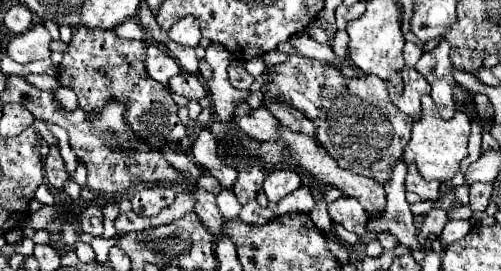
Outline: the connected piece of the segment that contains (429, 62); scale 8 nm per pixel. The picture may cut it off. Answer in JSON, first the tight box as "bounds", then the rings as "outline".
{"bounds":[414,40,456,118],"outline":[[[442,40],[438,48],[424,52],[414,66],[430,82],[432,98],[442,118],[452,118],[452,114],[456,114],[456,104],[452,98],[452,88],[456,86],[456,80],[450,70],[448,54],[450,54],[450,46],[446,40]]]}

